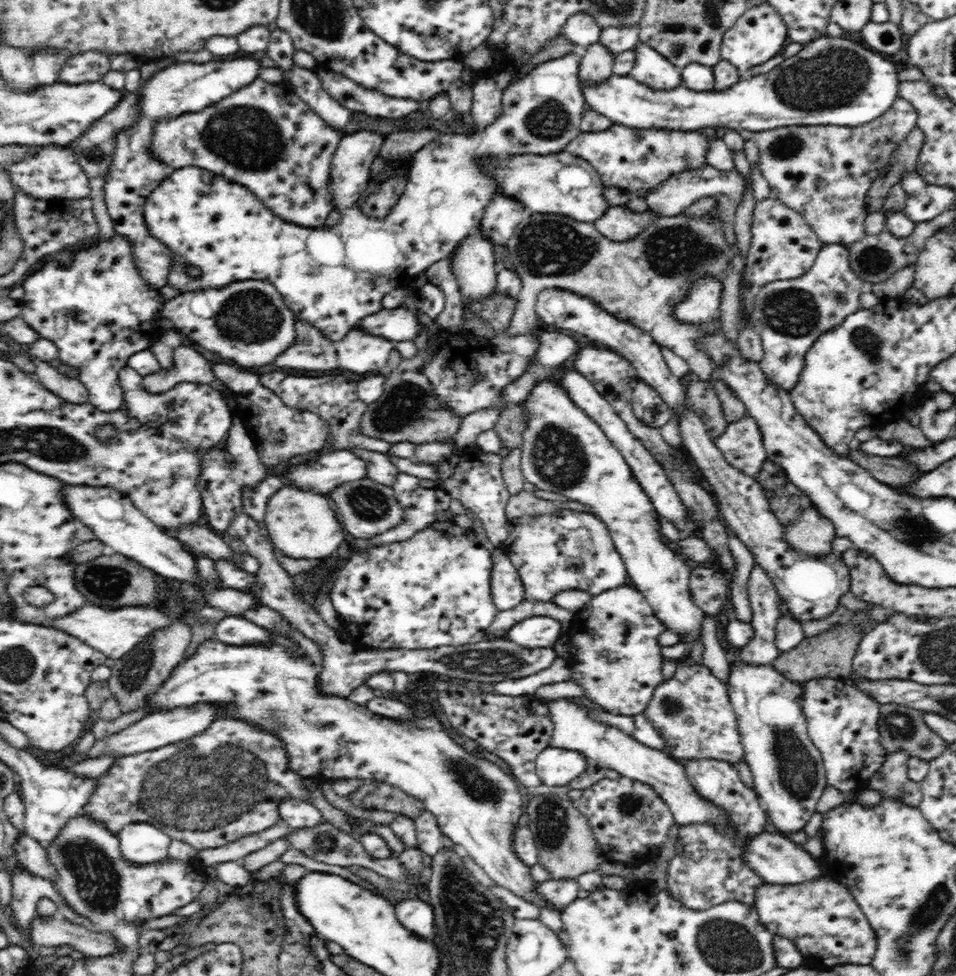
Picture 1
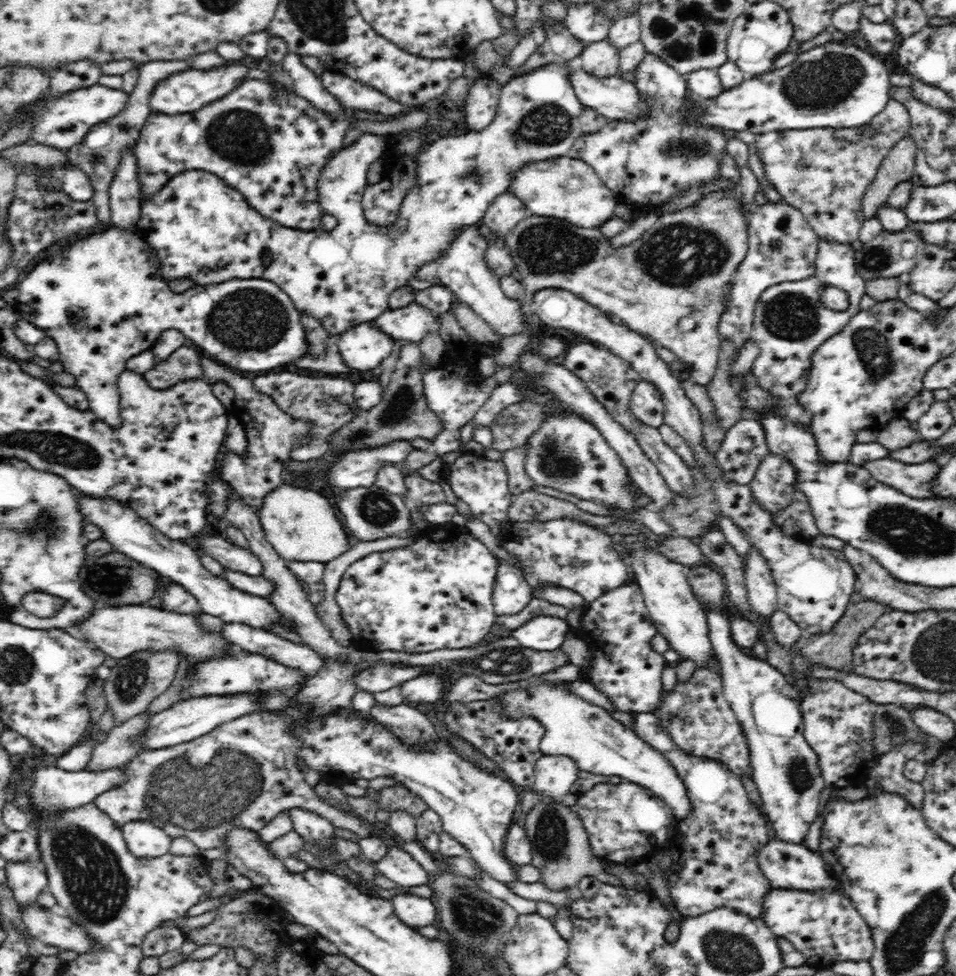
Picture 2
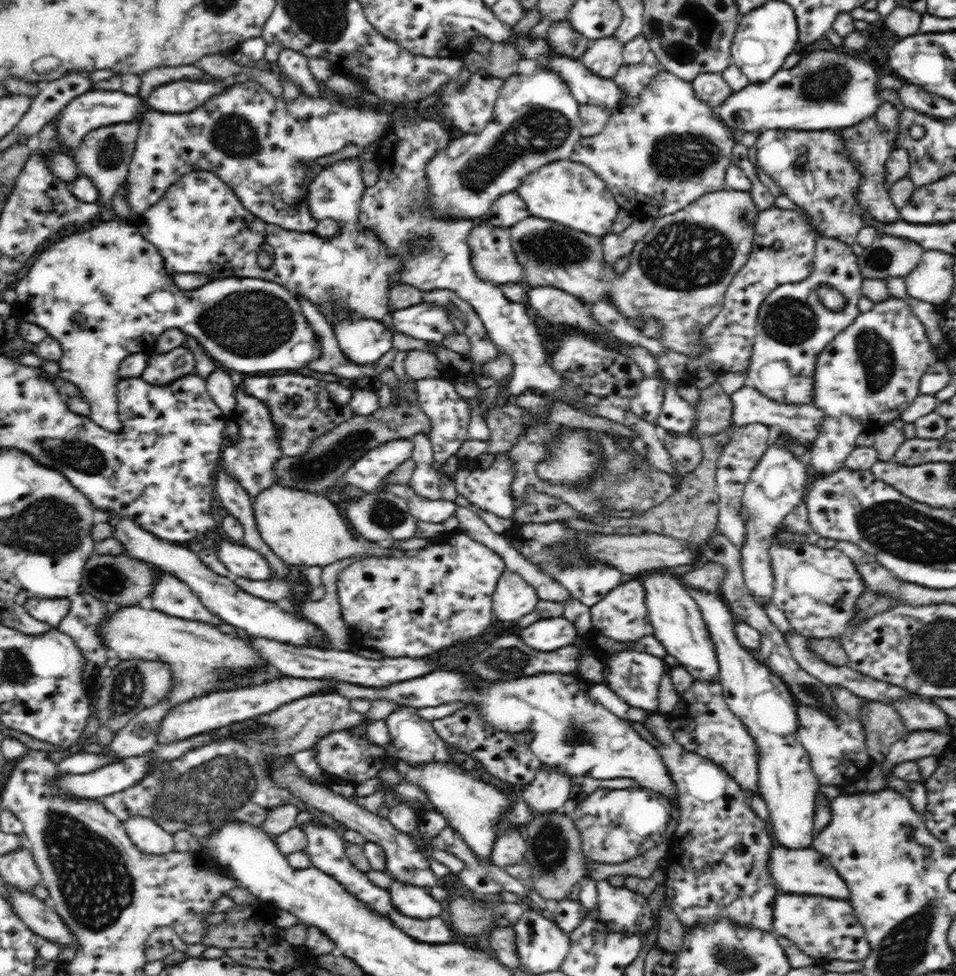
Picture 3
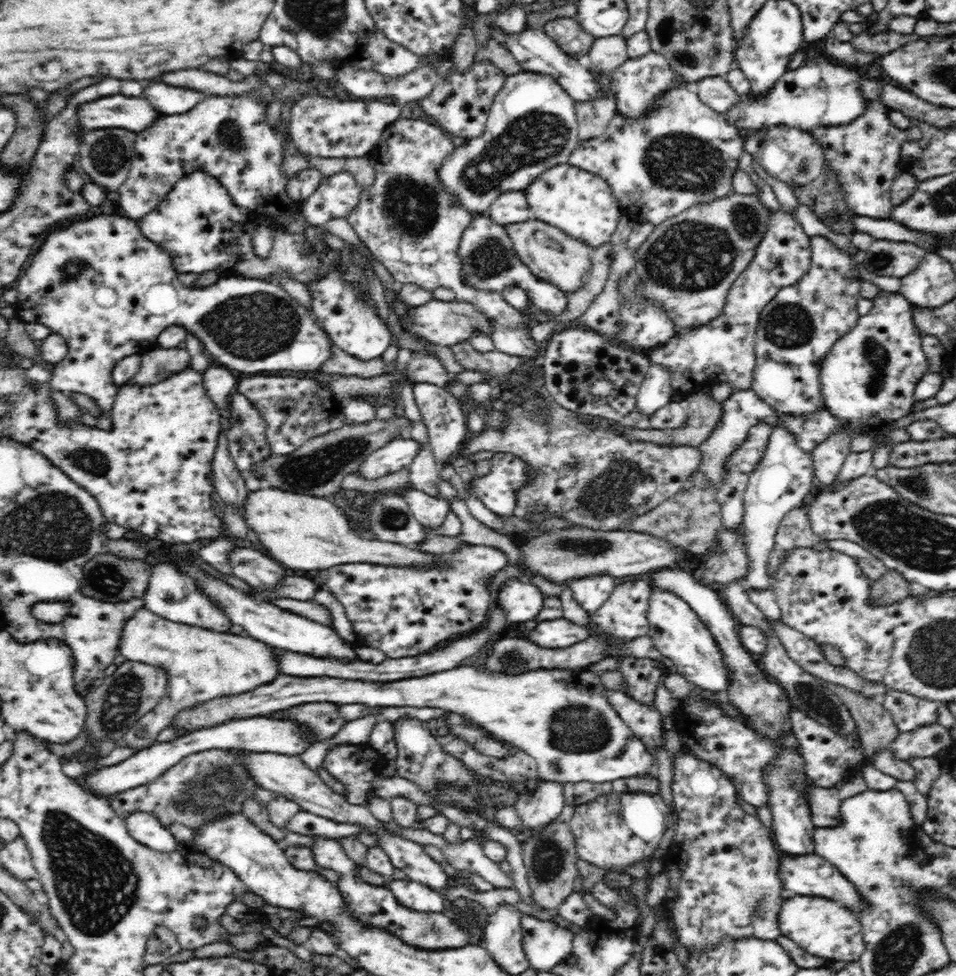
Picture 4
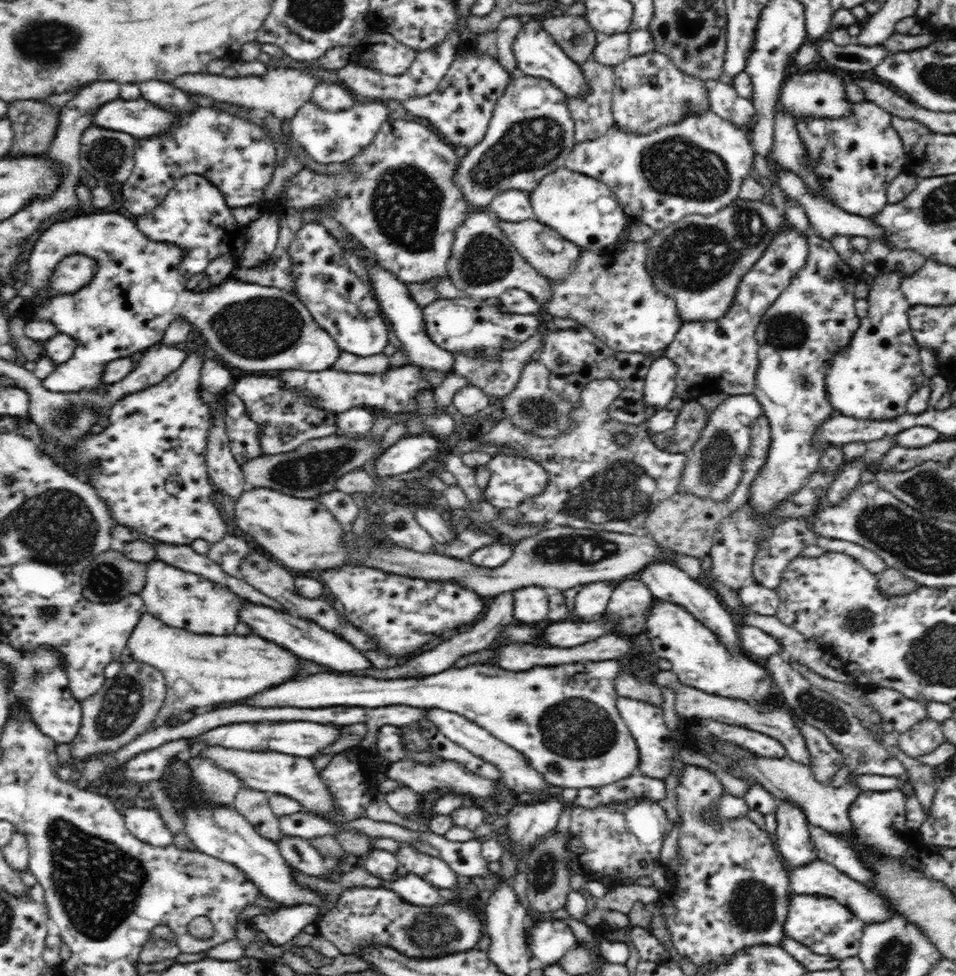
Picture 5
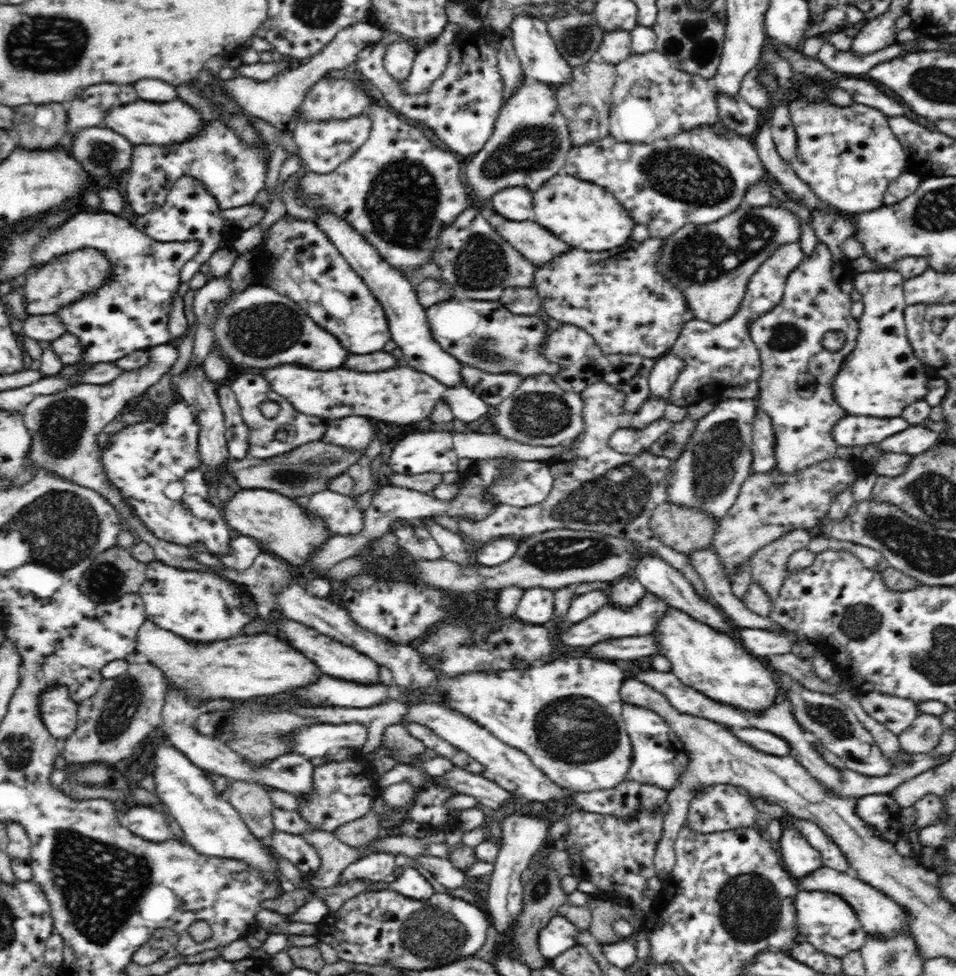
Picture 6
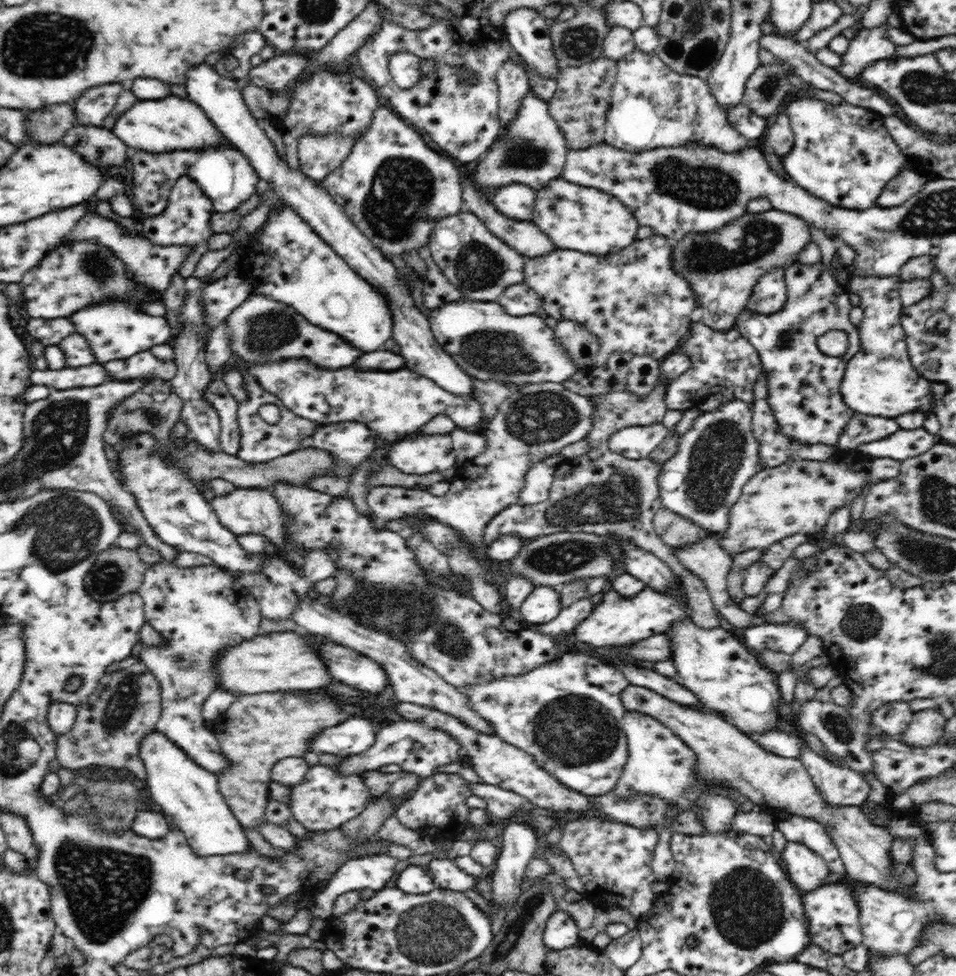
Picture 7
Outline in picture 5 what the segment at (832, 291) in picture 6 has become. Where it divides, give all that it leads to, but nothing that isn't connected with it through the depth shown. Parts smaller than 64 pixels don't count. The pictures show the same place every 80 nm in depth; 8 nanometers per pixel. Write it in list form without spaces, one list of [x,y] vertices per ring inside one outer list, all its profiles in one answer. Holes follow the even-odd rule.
[[[813,234],[809,235],[807,243],[806,264],[790,278],[790,284],[762,315],[755,328],[756,342],[759,344],[759,367],[753,394],[762,405],[763,414],[768,418],[771,427],[768,462],[750,487],[752,505],[759,514],[770,512],[772,508],[778,507],[792,494],[802,489],[808,475],[820,468],[822,456],[828,452],[829,443],[818,441],[818,430],[830,418],[836,418],[836,414],[839,414],[828,398],[825,378],[833,358],[850,344],[860,322],[860,317],[854,310],[856,301],[854,292],[860,283],[861,275],[840,258],[830,241]]]

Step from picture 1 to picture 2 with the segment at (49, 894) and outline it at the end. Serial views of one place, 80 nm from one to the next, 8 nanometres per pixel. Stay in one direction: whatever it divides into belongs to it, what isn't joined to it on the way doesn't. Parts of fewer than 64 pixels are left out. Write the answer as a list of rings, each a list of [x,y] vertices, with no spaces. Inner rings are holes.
[[[6,860],[4,882],[12,890],[19,907],[37,903],[37,896],[48,886],[44,869],[36,860]]]

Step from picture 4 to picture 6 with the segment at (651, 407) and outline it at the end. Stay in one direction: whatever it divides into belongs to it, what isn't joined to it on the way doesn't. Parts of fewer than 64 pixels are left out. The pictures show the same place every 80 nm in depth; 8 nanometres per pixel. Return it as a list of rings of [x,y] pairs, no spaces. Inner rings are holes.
[[[671,353],[656,358],[649,376],[651,396],[667,401],[670,398],[670,390],[684,367],[685,362]]]

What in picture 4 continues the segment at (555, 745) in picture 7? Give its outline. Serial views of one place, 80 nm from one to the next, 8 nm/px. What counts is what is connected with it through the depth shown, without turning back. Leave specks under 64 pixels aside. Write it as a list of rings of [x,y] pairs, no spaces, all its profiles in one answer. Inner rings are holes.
[[[608,656],[602,659],[600,662],[595,664],[589,664],[586,666],[578,668],[558,668],[554,670],[548,669],[538,669],[538,670],[528,670],[528,672],[522,674],[506,674],[504,672],[490,672],[485,665],[473,666],[473,665],[460,665],[456,668],[450,670],[444,670],[442,672],[437,672],[434,674],[422,675],[420,678],[406,678],[406,680],[396,680],[394,682],[364,682],[362,680],[346,680],[345,678],[334,678],[328,676],[318,676],[318,677],[298,677],[290,675],[278,675],[272,682],[261,684],[257,686],[256,689],[250,690],[250,692],[245,692],[238,694],[238,696],[224,696],[224,698],[214,698],[202,706],[196,706],[196,708],[186,709],[180,711],[175,719],[172,721],[173,726],[179,726],[183,730],[197,731],[205,727],[218,726],[220,724],[227,723],[228,721],[234,721],[243,718],[252,718],[266,716],[270,712],[276,712],[276,710],[288,710],[296,708],[296,706],[304,706],[304,704],[324,704],[328,702],[329,704],[361,704],[370,708],[382,708],[382,707],[400,707],[400,706],[412,706],[415,708],[440,708],[446,712],[456,713],[462,715],[464,718],[471,720],[477,726],[484,728],[492,736],[503,740],[506,744],[510,743],[512,748],[516,747],[516,750],[524,751],[524,753],[530,755],[536,761],[536,776],[538,780],[542,781],[552,781],[562,784],[566,783],[577,783],[577,782],[592,782],[592,783],[603,783],[612,782],[613,780],[618,780],[619,778],[630,778],[631,776],[644,776],[648,775],[646,770],[650,770],[650,766],[654,764],[652,762],[652,755],[644,749],[644,743],[634,736],[630,727],[622,720],[622,717],[618,716],[618,713],[612,709],[610,701],[608,701],[608,695],[605,692],[608,688],[603,686],[601,682],[601,676],[608,671],[618,670],[618,657]]]

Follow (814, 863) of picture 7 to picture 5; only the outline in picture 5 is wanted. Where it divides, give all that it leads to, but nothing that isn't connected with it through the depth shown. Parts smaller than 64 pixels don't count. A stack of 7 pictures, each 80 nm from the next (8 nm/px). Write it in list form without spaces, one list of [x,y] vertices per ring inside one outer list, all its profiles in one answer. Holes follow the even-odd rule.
[[[786,801],[779,802],[775,815],[778,826],[773,839],[784,864],[789,869],[797,869],[818,859],[818,849],[810,839],[813,828],[806,815]]]

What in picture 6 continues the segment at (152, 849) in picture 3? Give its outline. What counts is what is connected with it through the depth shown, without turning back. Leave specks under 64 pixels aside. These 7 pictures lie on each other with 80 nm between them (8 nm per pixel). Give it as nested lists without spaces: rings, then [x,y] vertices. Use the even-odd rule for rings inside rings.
[[[136,805],[126,813],[128,829],[136,836],[152,842],[164,842],[172,838],[172,830],[168,826],[164,815],[152,806]]]

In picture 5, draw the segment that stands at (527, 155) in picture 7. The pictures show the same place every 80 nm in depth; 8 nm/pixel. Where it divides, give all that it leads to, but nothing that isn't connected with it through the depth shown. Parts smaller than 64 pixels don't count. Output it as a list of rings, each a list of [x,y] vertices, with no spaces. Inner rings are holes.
[[[520,76],[508,84],[504,94],[496,101],[493,117],[484,140],[468,149],[455,170],[455,183],[471,209],[488,206],[494,196],[505,190],[533,191],[538,183],[550,173],[565,166],[565,160],[577,142],[574,140],[574,121],[570,117],[566,95],[556,86],[542,78]]]

